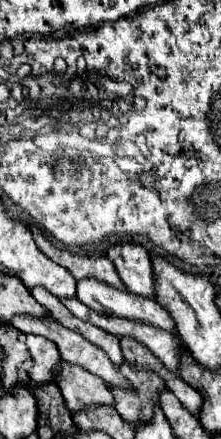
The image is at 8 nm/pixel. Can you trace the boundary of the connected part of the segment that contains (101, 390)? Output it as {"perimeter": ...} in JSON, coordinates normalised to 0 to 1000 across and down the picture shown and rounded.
{"perimeter":[[[271,825],[253,847],[253,875],[281,888],[299,925],[317,938],[398,929],[407,920],[516,920],[516,902],[462,861],[353,838],[344,829]]]}

